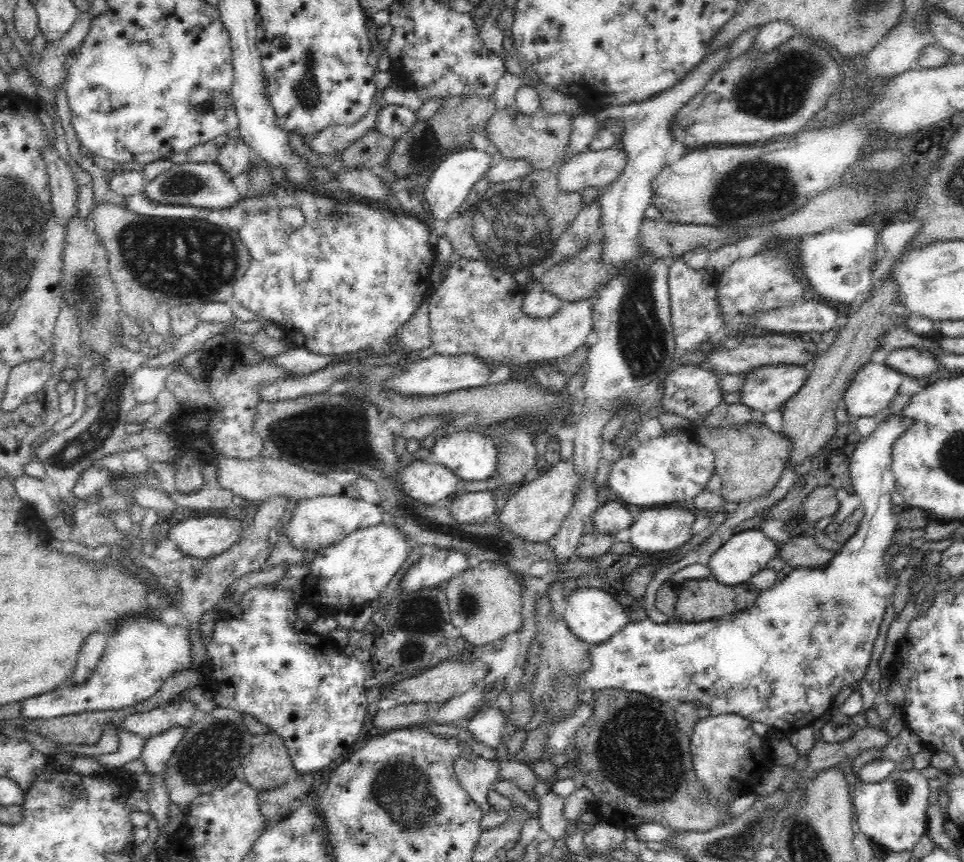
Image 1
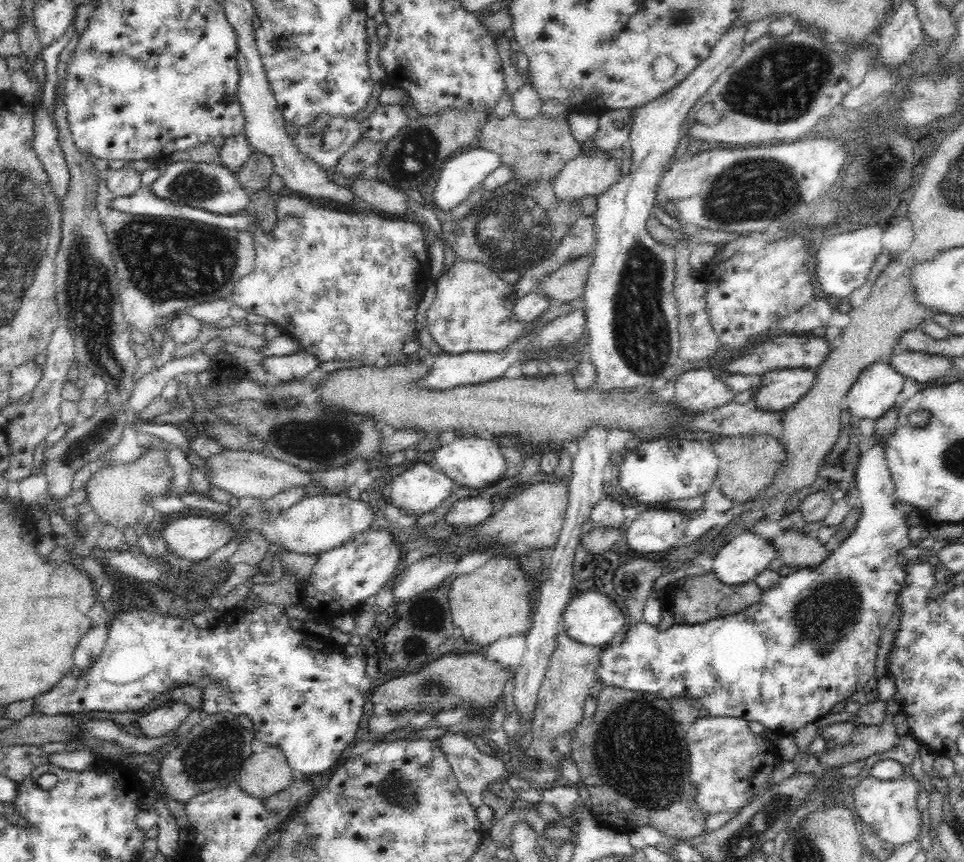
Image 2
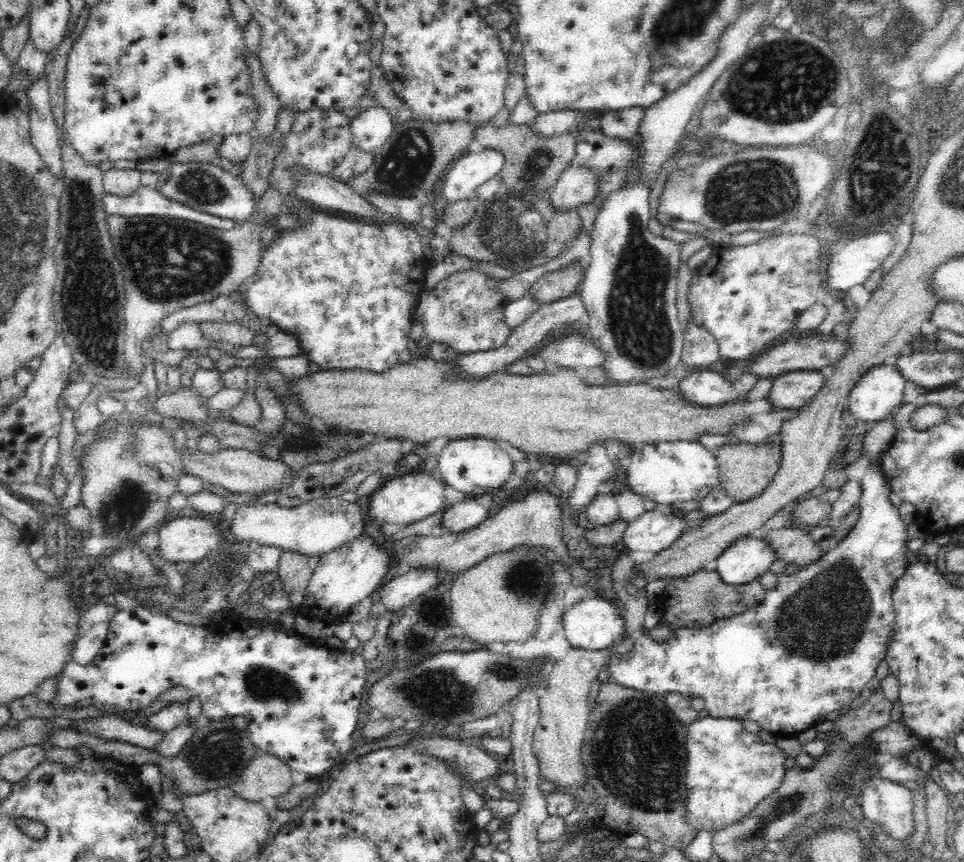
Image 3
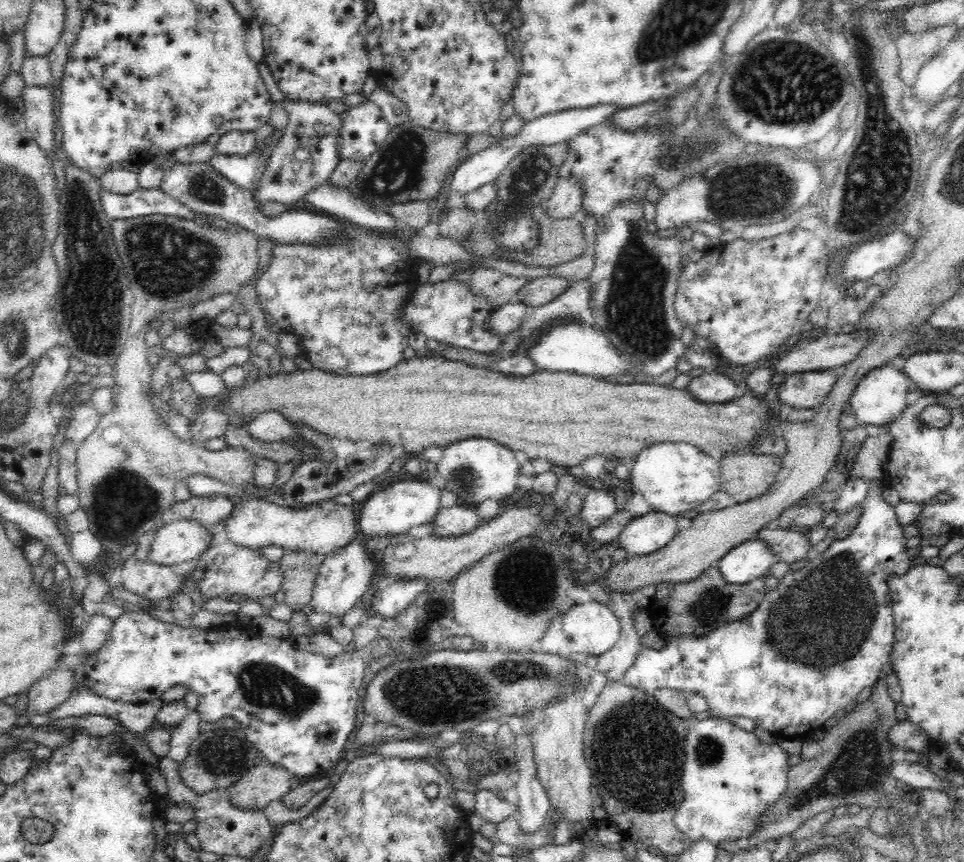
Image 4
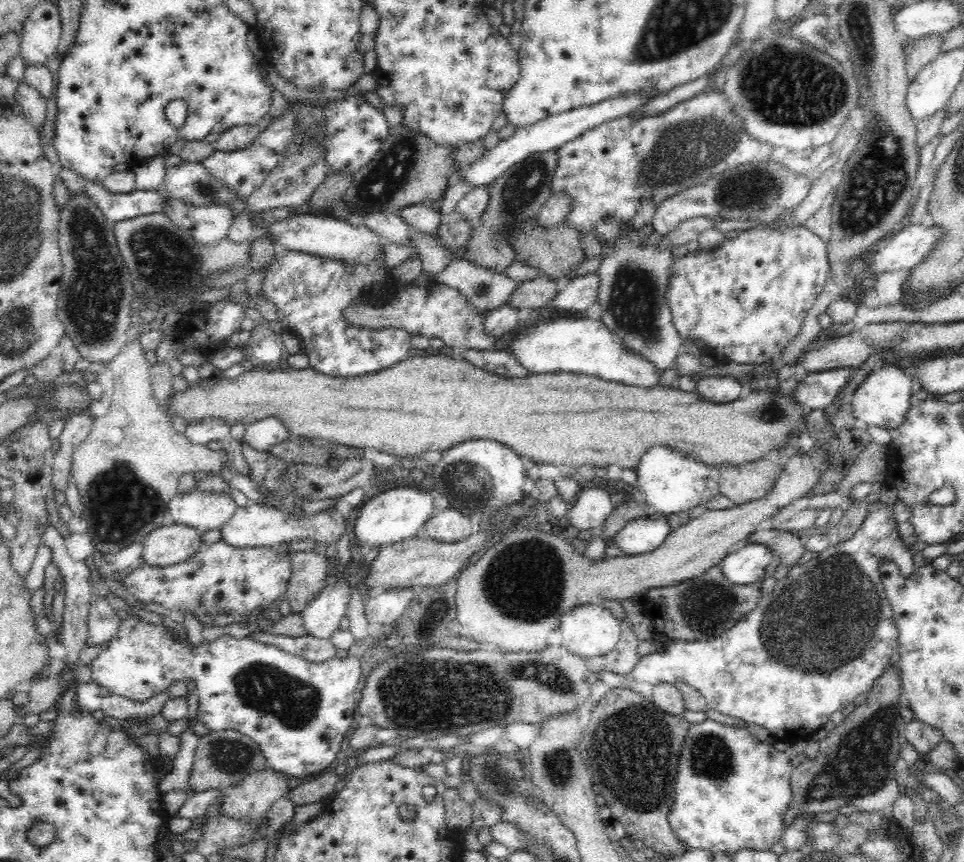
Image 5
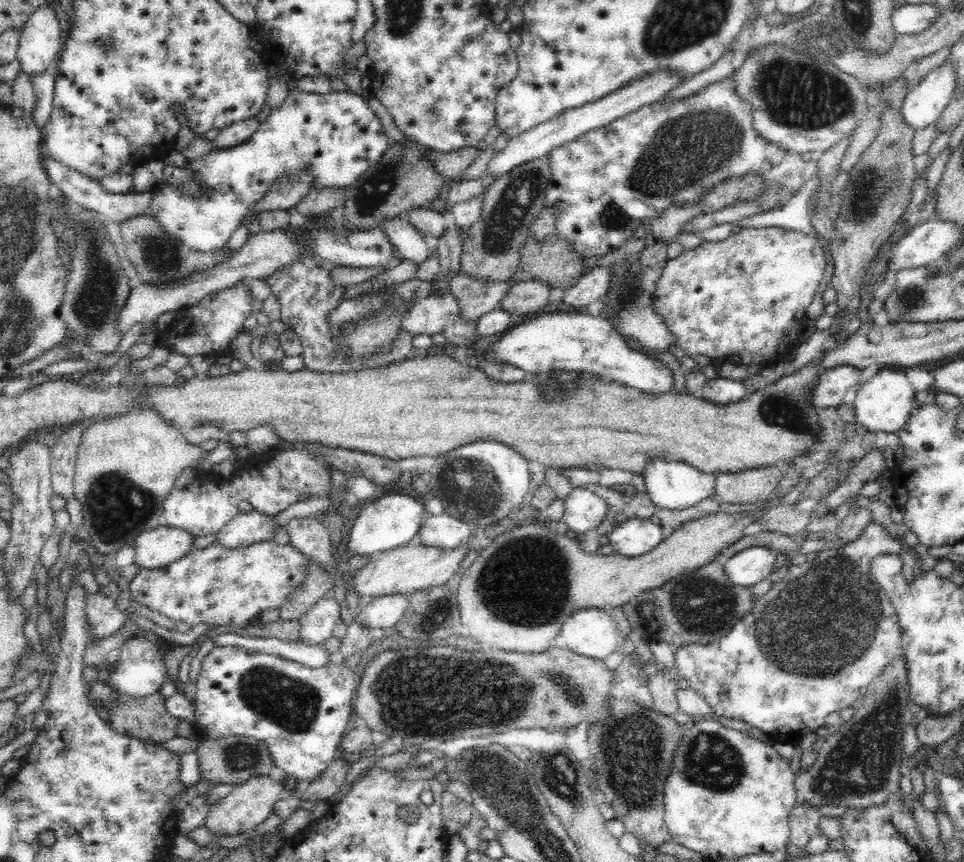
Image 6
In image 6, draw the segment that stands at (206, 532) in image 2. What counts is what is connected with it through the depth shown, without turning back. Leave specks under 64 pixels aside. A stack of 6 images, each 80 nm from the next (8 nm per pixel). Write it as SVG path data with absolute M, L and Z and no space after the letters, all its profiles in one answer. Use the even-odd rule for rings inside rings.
M164 525L140 534L134 540L133 564L139 569L164 568L192 550L195 538L182 529Z

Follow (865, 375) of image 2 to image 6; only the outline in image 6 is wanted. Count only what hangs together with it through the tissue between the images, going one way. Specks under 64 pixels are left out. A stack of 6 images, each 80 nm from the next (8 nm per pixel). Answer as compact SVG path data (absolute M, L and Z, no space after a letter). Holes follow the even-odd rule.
M882 368L856 391L853 404L856 422L860 422L870 432L897 432L912 418L913 401L916 395L907 376L893 368Z

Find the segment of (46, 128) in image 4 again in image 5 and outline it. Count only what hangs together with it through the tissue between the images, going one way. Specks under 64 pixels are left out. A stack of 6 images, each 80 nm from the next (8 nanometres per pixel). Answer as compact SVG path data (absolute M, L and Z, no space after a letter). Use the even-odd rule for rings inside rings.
M22 79L18 81L14 98L15 102L22 107L21 114L25 116L27 122L35 126L35 129L40 132L42 124L46 120L44 97L32 85Z

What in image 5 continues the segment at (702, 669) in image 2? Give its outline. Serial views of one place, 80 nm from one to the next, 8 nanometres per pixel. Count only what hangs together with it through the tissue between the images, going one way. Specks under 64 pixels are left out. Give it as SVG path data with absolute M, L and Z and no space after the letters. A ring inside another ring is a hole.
M874 497L869 501L869 513L850 540L827 547L805 564L789 567L788 574L776 582L773 591L763 593L756 608L723 635L705 641L672 641L666 644L664 654L650 653L640 659L631 676L637 683L648 684L683 680L700 692L712 710L764 728L774 741L793 745L824 728L832 712L842 711L860 694L868 694L882 672L897 658L899 630L895 612L878 577L880 562L895 562L903 577L909 577L918 564L918 557L898 537L891 509L876 502Z

